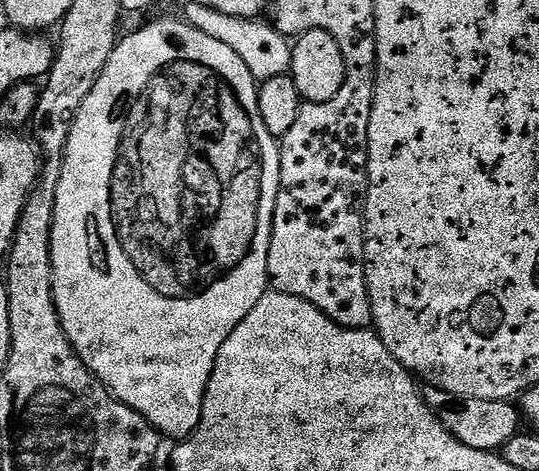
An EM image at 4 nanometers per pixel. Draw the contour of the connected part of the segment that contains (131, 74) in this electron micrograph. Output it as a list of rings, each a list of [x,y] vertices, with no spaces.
[[[164,19],[156,23],[150,23],[147,27],[142,27],[132,35],[123,34],[118,43],[114,46],[114,51],[108,57],[108,65],[104,65],[104,73],[92,85],[92,93],[80,105],[80,113],[76,113],[76,121],[70,130],[68,145],[66,146],[66,156],[62,162],[62,172],[60,173],[60,185],[56,189],[56,213],[52,221],[52,289],[54,290],[54,304],[58,310],[58,317],[62,322],[64,333],[70,342],[70,348],[84,361],[84,365],[92,372],[98,382],[106,386],[114,398],[119,399],[128,409],[140,413],[150,424],[157,429],[159,436],[166,435],[173,441],[189,439],[190,434],[200,425],[200,413],[204,405],[204,393],[208,389],[208,381],[212,377],[212,369],[216,365],[216,357],[220,353],[220,345],[228,341],[232,329],[252,313],[256,301],[265,295],[268,290],[268,249],[270,248],[270,238],[272,237],[272,225],[274,224],[274,210],[276,209],[276,197],[280,189],[280,150],[279,140],[264,129],[264,120],[260,118],[260,105],[258,104],[259,84],[248,73],[248,65],[240,61],[240,57],[228,45],[221,41],[216,41],[216,37],[208,37],[208,33],[200,33],[200,29],[191,27],[189,23],[178,19]]]

